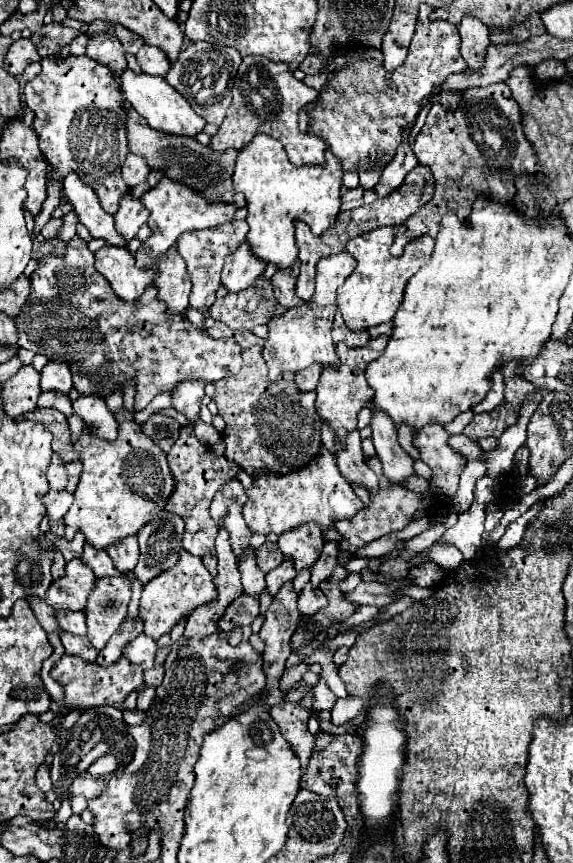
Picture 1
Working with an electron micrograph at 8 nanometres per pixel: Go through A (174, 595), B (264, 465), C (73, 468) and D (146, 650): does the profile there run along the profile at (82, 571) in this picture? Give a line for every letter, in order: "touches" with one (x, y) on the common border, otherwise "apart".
A: apart
B: apart
C: apart
D: apart

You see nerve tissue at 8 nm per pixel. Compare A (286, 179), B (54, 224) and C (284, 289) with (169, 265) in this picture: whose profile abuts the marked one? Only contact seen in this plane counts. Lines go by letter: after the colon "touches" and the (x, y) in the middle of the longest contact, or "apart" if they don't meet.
A: apart
B: apart
C: apart

